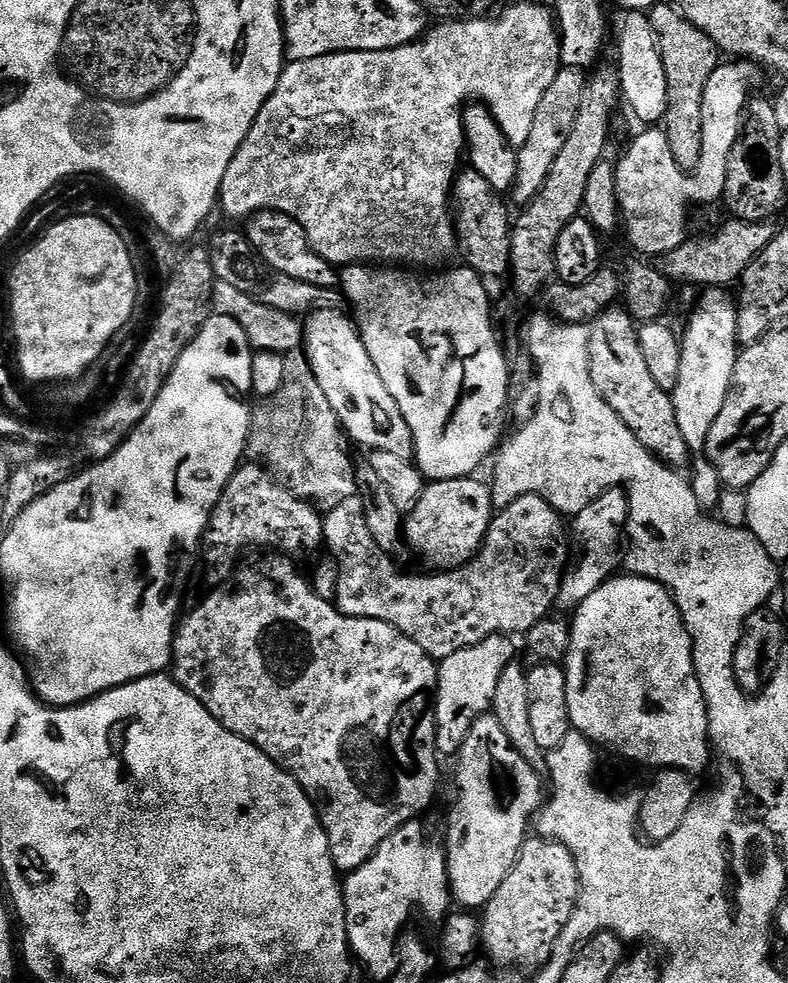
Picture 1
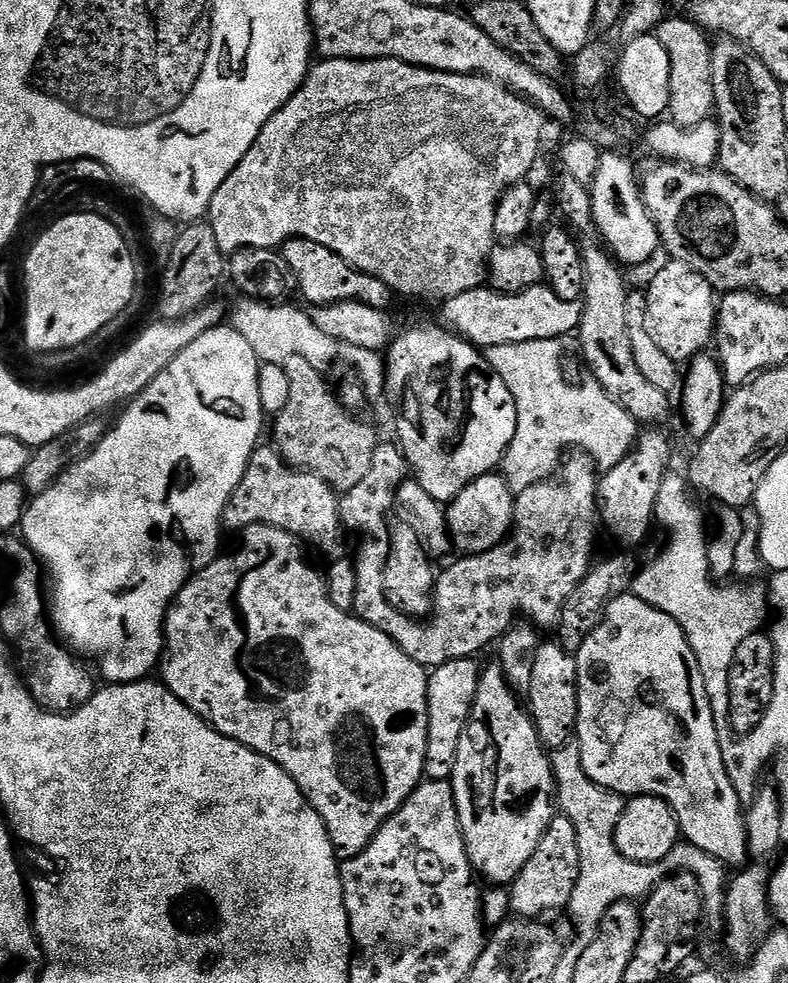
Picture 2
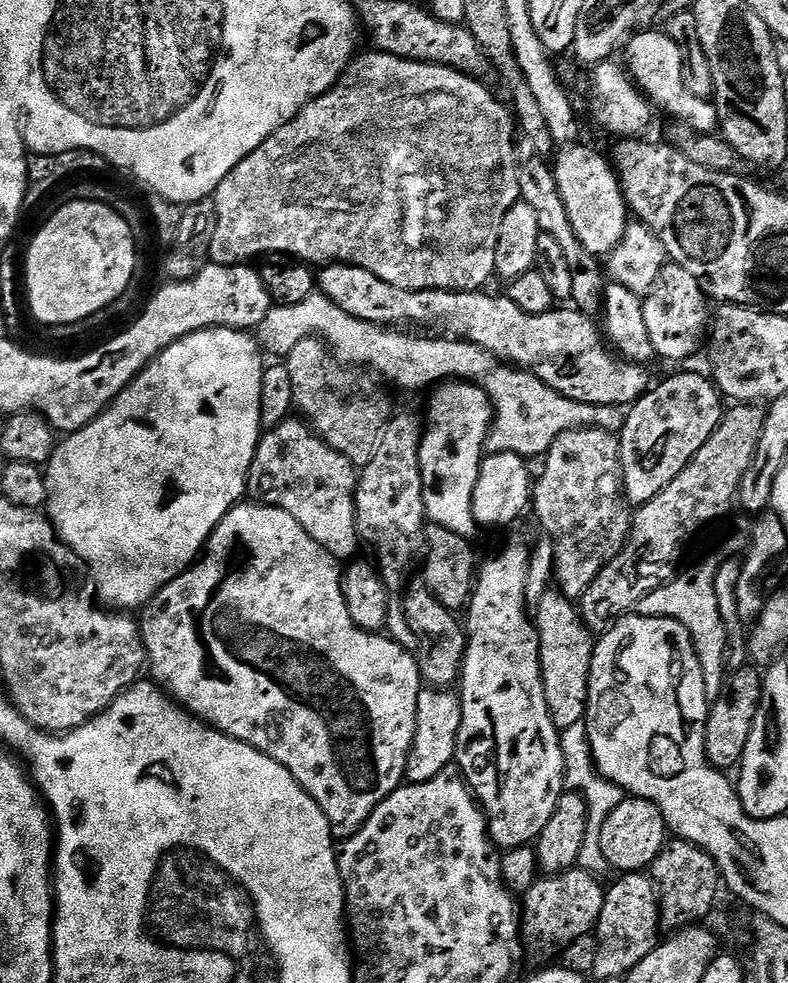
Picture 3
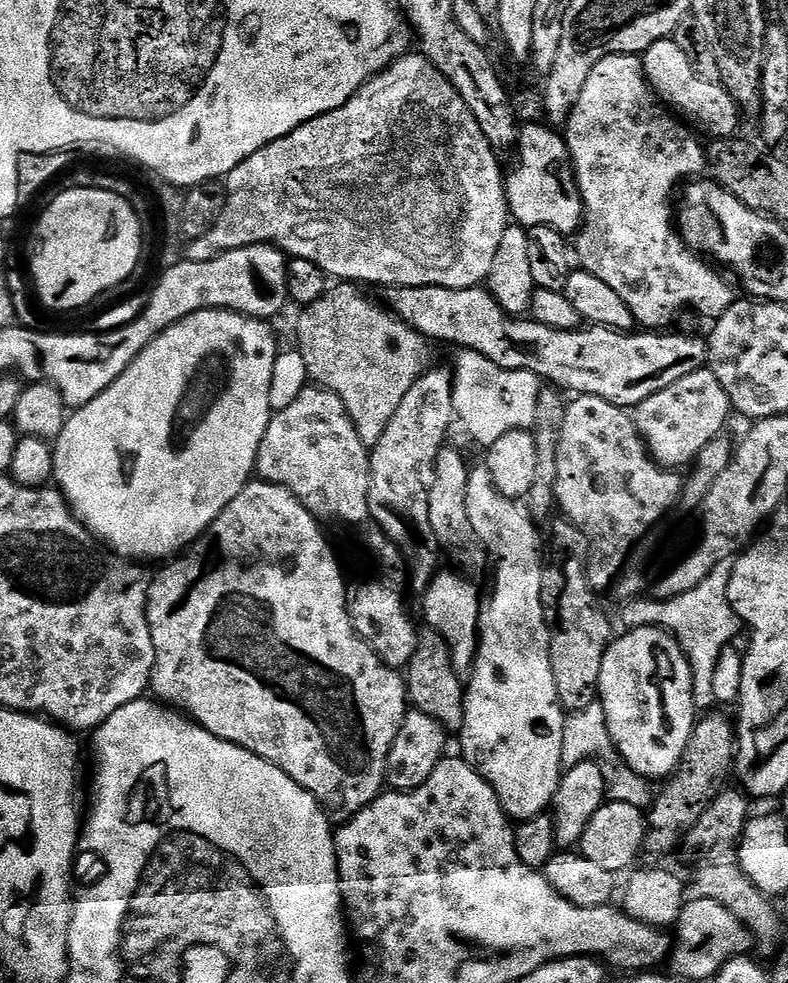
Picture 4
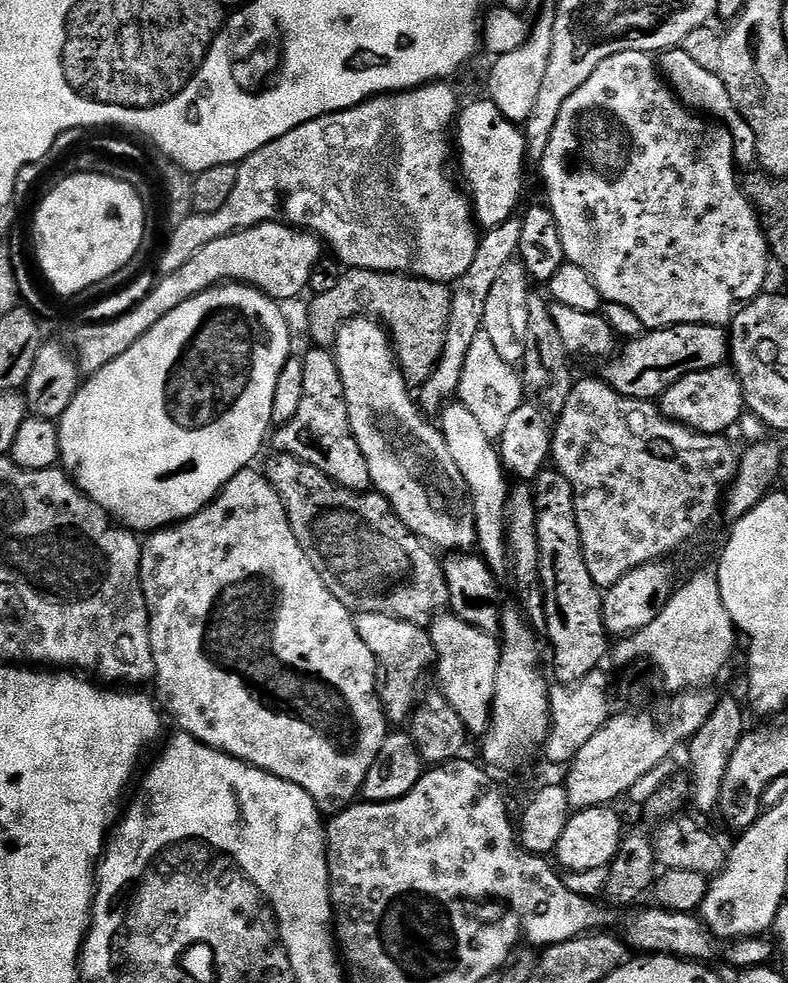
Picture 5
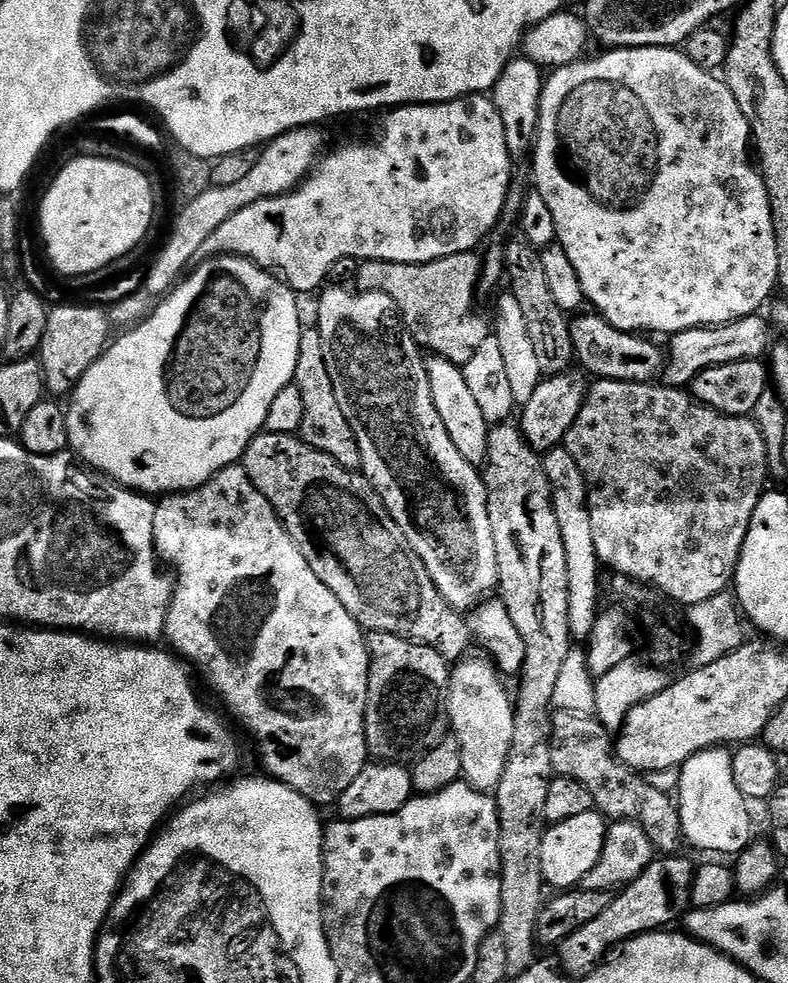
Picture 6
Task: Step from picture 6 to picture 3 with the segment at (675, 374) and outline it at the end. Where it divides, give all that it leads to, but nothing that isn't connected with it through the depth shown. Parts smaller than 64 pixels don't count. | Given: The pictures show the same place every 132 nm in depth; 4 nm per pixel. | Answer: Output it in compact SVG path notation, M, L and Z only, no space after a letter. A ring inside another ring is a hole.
M325 264L318 272L318 288L334 306L342 306L346 314L371 324L385 326L408 326L404 324L445 324L453 337L468 340L485 348L491 356L501 362L507 362L521 370L530 370L546 386L550 386L558 394L570 398L574 402L593 404L599 408L620 408L631 406L648 391L649 369L642 364L621 358L606 343L603 331L596 329L591 315L585 314L572 306L556 306L546 314L526 314L506 294L487 296L487 291L447 292L446 290L402 290L398 286L390 286L390 282L382 282L378 274L370 274L370 270L362 270L362 266L353 264Z

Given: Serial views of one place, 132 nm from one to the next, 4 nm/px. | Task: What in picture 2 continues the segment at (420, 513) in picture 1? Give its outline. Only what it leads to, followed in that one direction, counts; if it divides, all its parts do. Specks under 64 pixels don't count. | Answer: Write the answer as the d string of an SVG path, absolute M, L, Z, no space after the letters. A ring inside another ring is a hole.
M503 475L479 476L474 482L467 484L446 508L448 535L452 538L455 551L476 556L479 552L501 544L511 527L515 505L514 489Z

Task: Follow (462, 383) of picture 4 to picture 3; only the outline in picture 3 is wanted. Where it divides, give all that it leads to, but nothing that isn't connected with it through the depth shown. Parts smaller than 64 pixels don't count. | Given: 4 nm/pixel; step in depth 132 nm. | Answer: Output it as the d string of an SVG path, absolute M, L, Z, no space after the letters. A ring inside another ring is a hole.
M317 290L302 302L272 307L260 323L258 343L269 357L286 358L298 342L315 336L328 345L339 363L345 366L361 364L364 370L381 372L390 383L397 384L404 392L429 389L433 382L441 378L478 382L480 387L486 389L494 405L494 419L488 429L486 445L489 453L513 452L525 458L540 458L557 438L571 428L595 426L619 430L624 426L625 413L620 408L599 408L593 404L574 402L543 384L531 371L509 366L468 340L435 340L432 336L407 336L404 332L407 331L354 318L346 314L342 306L334 306L330 298Z

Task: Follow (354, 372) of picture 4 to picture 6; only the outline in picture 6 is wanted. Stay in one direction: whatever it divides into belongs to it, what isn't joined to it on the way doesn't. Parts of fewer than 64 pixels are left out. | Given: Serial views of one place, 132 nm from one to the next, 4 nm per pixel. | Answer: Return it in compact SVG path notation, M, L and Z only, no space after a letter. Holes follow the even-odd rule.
M463 252L425 264L391 264L385 260L361 263L354 284L361 292L381 292L400 307L416 343L429 353L463 365L474 358L478 346L490 339L490 324L476 313L482 260L476 252Z

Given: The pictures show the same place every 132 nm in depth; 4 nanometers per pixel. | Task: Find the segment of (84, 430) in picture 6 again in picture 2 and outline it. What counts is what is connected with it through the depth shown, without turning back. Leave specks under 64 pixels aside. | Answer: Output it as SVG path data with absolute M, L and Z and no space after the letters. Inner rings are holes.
M231 326L210 329L206 334L202 334L202 338L198 338L198 342L190 342L190 346L186 346L186 350L182 350L182 354L178 354L178 358L174 358L174 362L170 362L166 370L162 370L162 374L158 374L158 378L154 378L150 386L146 386L144 391L123 409L125 412L121 414L120 421L117 424L113 423L110 430L104 433L93 452L71 464L41 496L31 497L28 507L24 509L18 532L28 549L37 558L42 558L43 567L50 577L52 627L57 637L71 651L84 658L100 656L99 675L104 675L105 681L132 684L135 680L151 677L155 668L157 671L164 655L164 619L168 616L168 607L185 584L192 579L197 569L205 562L215 560L221 551L220 532L222 533L224 508L234 494L238 482L242 482L250 458L261 443L260 431L263 430L266 420L262 402L258 398L260 365L261 361L256 359L254 350L250 350L250 342L246 342L246 338L242 338L242 334L235 332Z

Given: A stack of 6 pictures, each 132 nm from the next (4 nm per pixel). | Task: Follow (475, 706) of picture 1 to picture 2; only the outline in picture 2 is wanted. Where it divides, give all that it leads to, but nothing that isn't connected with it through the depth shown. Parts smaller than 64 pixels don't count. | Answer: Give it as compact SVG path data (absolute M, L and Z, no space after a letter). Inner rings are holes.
M475 659L455 660L446 662L442 666L431 669L428 677L428 741L426 742L426 762L424 774L430 780L451 781L454 774L454 762L458 754L458 742L462 742L462 734L468 719L472 713L472 703L476 697L476 691L480 688L481 665L476 665Z

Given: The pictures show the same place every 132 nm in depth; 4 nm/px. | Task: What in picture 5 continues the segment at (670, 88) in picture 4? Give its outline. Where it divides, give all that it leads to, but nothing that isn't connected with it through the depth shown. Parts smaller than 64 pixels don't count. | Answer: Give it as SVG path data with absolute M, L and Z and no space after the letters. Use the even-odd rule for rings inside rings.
M683 46L659 53L658 67L660 75L664 77L668 87L675 92L676 99L684 103L685 108L690 108L705 117L715 118L730 130L736 143L737 165L744 170L755 169L757 163L754 130L750 130L750 122L746 122L746 118L742 118L742 114L734 106L734 98L730 98L730 90L726 90L726 82L722 82L720 73L706 70L701 64L694 62L694 58L686 54Z

